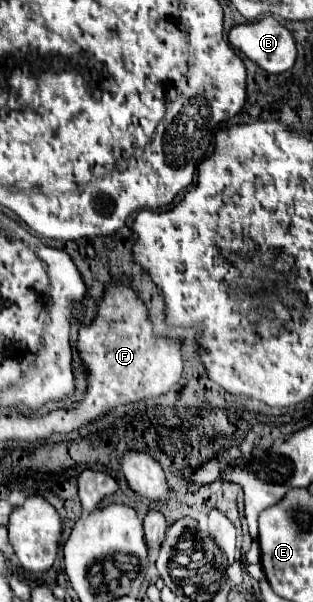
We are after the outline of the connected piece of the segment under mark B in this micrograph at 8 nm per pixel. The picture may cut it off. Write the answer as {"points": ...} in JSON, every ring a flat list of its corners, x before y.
{"points":[[267,16,257,22,233,26,229,32,229,44,237,48,239,52,243,52,249,60,253,60,257,66,261,66,269,74,281,74,289,70,297,58,297,48,291,32,285,26,281,26,273,16]]}

